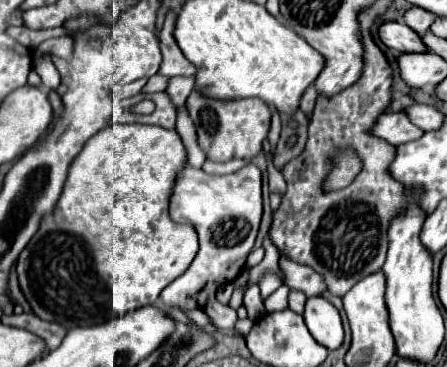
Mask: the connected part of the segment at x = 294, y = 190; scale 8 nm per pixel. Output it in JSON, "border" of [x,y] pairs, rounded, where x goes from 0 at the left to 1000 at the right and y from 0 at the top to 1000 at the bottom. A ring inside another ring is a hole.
{"border":[[[830,90],[812,95],[812,139],[817,177],[803,226],[745,264],[709,264],[687,401],[629,460],[642,493],[642,526],[606,613],[606,651],[624,684],[664,717],[700,728],[732,771],[732,787],[758,809],[821,749],[852,738],[870,668],[866,619],[902,575],[902,504],[866,471],[870,444],[884,433],[884,401],[821,362],[875,275],[879,193],[834,117]],[[758,401],[794,406],[812,439],[812,466],[781,510],[727,526],[718,499],[736,466],[736,422]]]}

